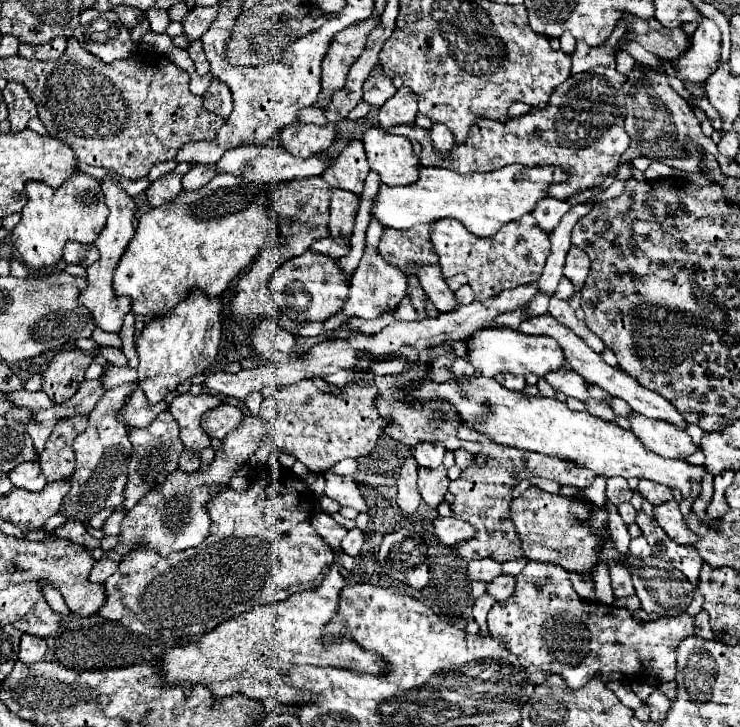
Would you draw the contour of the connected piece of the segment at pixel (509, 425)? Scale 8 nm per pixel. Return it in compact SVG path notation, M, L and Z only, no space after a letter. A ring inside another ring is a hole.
M464 375L444 383L422 379L412 383L410 387L394 391L394 397L404 405L426 403L426 401L448 401L458 411L462 425L478 431L490 441L562 459L572 459L578 465L588 467L596 475L604 477L620 475L620 477L636 477L664 483L668 487L678 489L684 499L690 499L692 485L702 483L704 477L708 475L704 465L692 465L684 459L666 459L648 451L646 447L642 447L642 443L638 443L638 437L632 431L622 429L618 423L604 421L600 417L590 415L588 411L572 411L568 409L566 403L556 399L510 391L502 387L498 381L486 377Z

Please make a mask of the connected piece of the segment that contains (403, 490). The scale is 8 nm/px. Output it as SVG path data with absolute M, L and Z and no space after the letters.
M414 457L406 459L402 465L402 473L398 475L398 507L402 515L412 515L418 505L420 505L420 493L416 487L416 473L418 473L418 463Z

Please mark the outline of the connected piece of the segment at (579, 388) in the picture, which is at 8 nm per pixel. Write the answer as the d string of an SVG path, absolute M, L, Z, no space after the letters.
M562 369L562 371L552 371L550 375L544 375L544 379L558 391L562 391L564 395L570 395L570 397L576 397L580 401L586 401L588 399L588 393L586 393L586 379L582 375L578 375L576 371L568 371L568 369Z

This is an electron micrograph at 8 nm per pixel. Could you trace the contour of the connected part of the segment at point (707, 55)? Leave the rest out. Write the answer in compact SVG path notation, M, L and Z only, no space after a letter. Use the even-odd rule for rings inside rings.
M702 19L692 35L692 45L686 55L678 57L676 75L682 81L706 81L720 59L720 29L714 21Z

